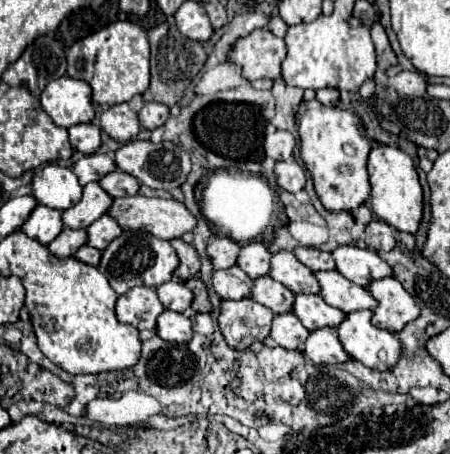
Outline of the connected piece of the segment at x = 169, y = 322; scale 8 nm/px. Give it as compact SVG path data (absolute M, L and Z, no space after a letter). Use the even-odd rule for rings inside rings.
M165 310L157 320L157 334L167 342L187 344L193 338L193 320L187 314Z

